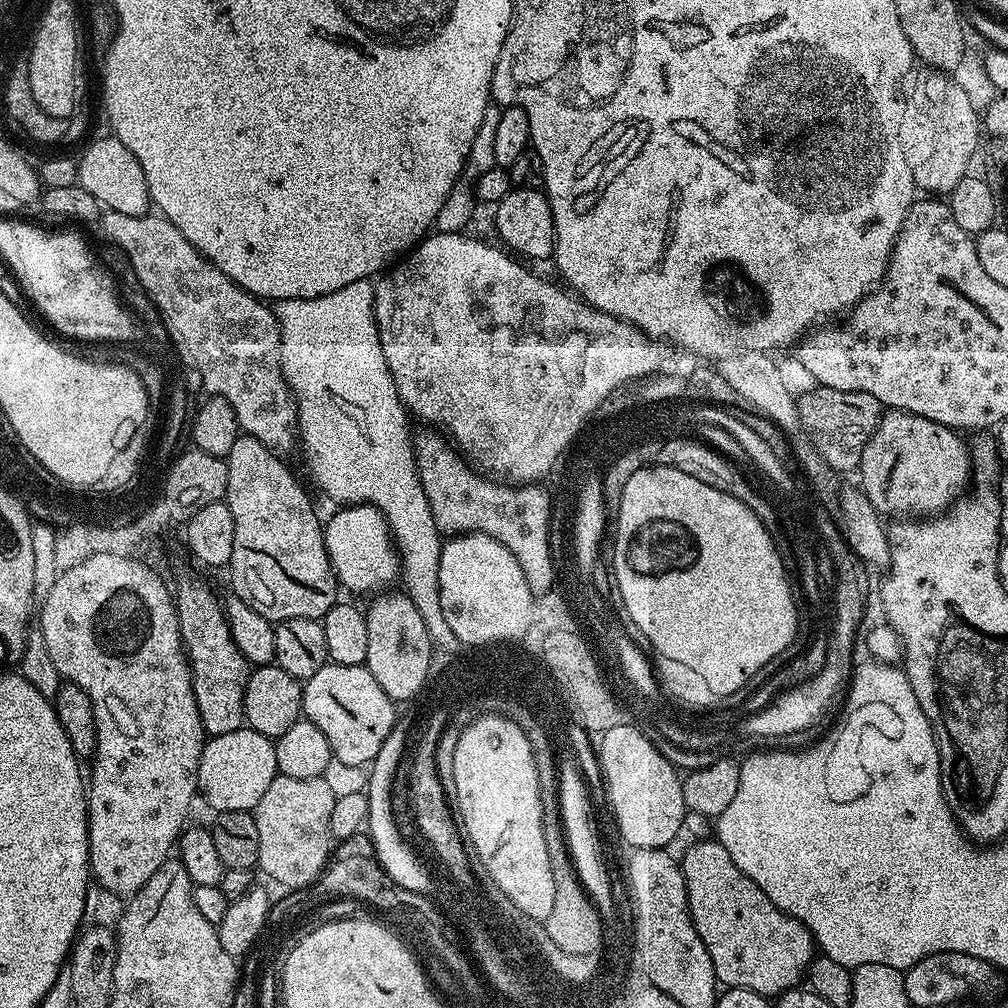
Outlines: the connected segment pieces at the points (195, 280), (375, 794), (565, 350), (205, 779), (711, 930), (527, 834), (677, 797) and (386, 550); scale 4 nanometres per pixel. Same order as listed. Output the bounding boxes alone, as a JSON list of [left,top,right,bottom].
[[102,211,298,454],[366,750,432,892],[374,232,668,486],[198,726,278,813],[682,840,818,998],[452,715,554,920],[598,725,685,849],[324,504,401,596]]

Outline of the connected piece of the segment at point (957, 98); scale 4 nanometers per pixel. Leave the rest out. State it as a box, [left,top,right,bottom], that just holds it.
[902,70,982,194]

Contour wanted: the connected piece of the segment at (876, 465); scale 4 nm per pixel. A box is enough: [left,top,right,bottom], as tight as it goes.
[859,411,972,518]

